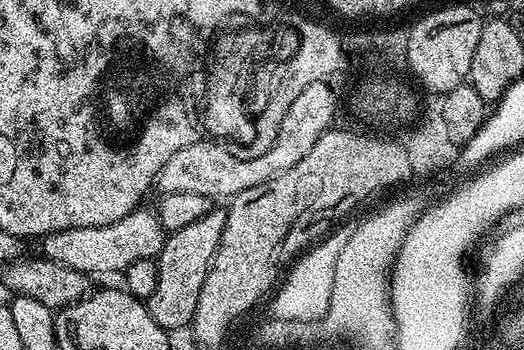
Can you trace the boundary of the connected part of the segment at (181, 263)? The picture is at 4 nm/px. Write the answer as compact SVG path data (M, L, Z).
M210 211L203 219L187 223L187 227L174 229L166 236L165 245L156 258L159 267L159 283L147 299L147 308L151 319L161 329L172 331L193 324L195 307L203 291L203 283L209 274L213 256L221 246L221 232L225 230L225 213Z

